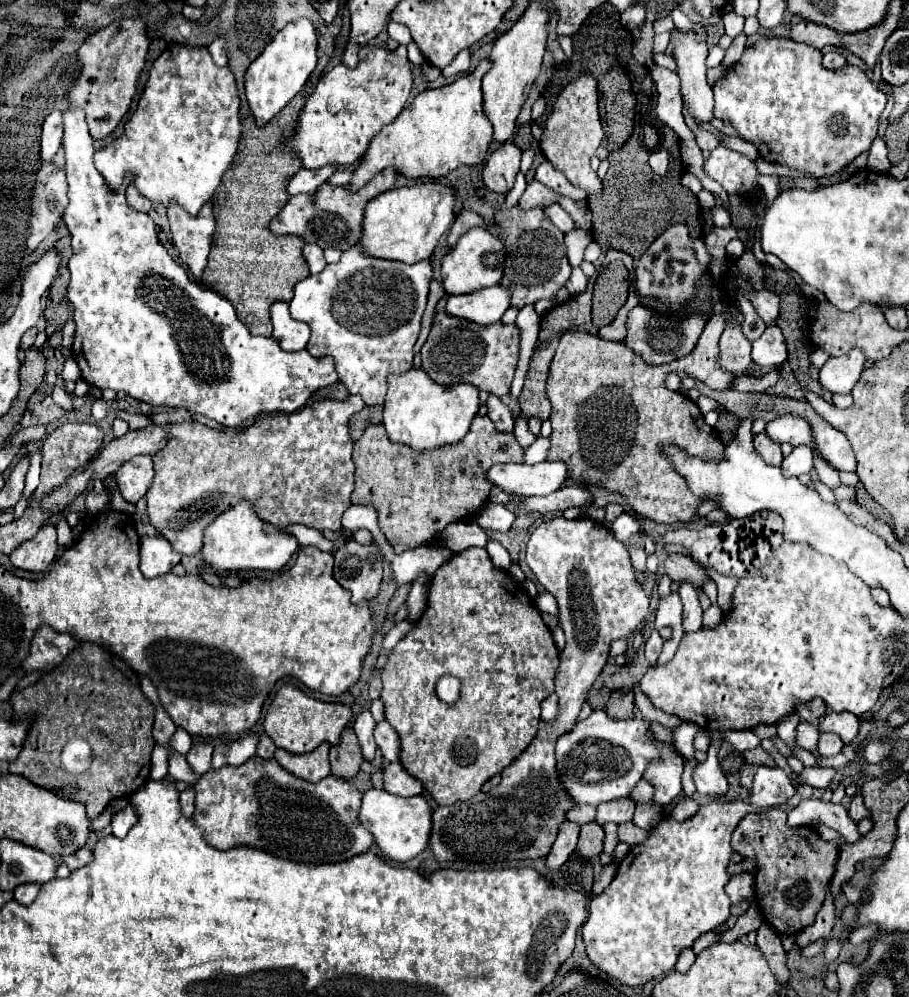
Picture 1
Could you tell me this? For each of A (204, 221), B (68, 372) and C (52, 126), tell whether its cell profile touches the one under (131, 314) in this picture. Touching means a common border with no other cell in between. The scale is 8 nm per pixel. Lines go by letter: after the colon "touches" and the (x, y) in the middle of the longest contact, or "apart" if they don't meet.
A: touches (182, 264)
B: touches (77, 365)
C: touches (62, 128)

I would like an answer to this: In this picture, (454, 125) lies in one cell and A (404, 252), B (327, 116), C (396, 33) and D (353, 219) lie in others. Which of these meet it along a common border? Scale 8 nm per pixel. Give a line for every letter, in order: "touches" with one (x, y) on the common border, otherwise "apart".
A: touches (430, 179)
B: touches (377, 134)
C: apart
D: touches (374, 177)

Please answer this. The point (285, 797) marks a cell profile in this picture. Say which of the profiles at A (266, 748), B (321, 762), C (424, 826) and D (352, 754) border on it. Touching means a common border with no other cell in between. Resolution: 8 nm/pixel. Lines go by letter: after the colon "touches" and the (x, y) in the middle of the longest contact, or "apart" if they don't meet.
A: touches (264, 758)
B: touches (299, 776)
C: touches (363, 823)
D: touches (340, 777)

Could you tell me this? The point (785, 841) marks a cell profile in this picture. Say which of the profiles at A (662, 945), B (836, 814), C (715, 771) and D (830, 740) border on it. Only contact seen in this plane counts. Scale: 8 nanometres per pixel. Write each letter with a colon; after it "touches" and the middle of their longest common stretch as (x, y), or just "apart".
A: touches (737, 826)
B: touches (799, 826)
C: apart
D: apart

